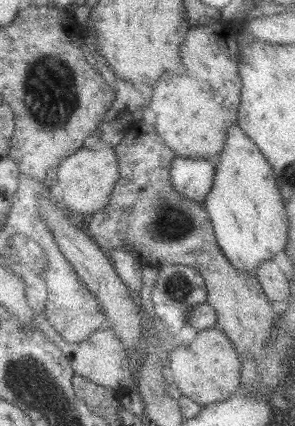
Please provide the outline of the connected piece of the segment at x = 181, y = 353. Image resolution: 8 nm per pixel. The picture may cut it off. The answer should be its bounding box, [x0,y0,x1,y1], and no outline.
[168,327,241,405]

